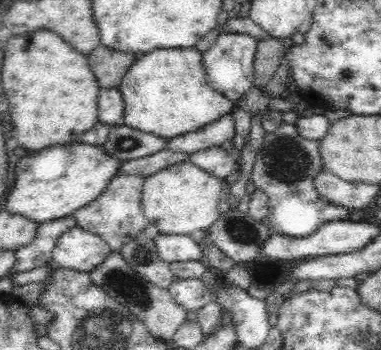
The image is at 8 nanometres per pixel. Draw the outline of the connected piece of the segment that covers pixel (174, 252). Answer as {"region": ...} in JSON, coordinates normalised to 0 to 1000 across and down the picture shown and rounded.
{"region":[[[423,669],[404,680],[415,731],[438,751],[525,746],[530,714],[520,683],[501,671]]]}

